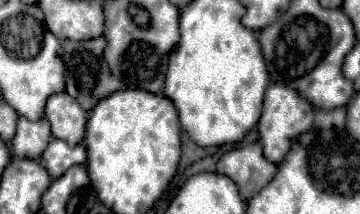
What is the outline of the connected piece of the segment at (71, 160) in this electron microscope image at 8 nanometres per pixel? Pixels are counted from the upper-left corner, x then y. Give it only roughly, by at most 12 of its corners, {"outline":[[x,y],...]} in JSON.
{"outline":[[52,143],[38,161],[58,179],[68,167],[86,163],[84,145]]}

